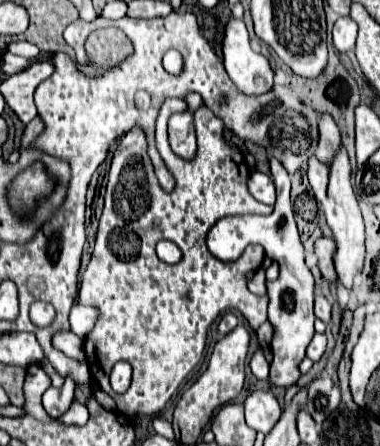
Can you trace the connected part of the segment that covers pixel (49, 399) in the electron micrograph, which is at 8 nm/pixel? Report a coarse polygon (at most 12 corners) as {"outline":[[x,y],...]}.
{"outline":[[65,379],[61,389],[43,393],[43,407],[51,417],[61,417],[71,401],[75,381]]}

